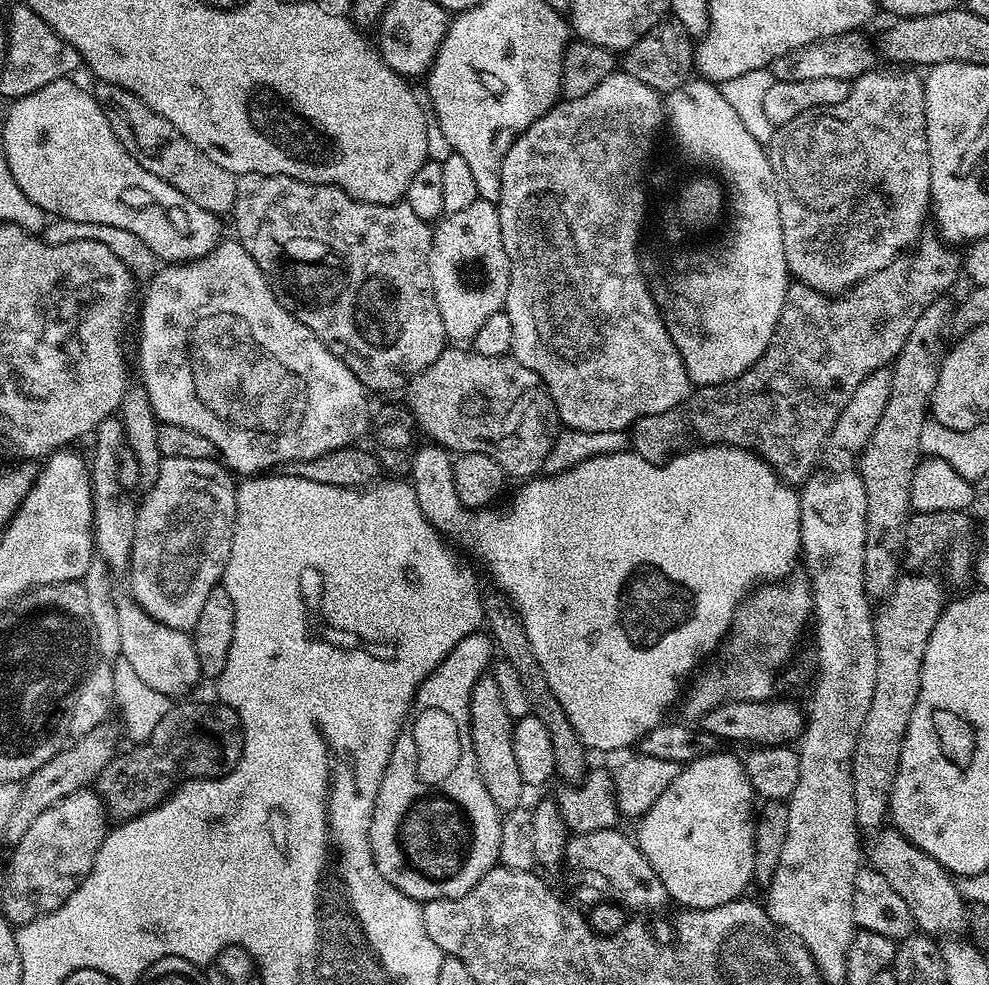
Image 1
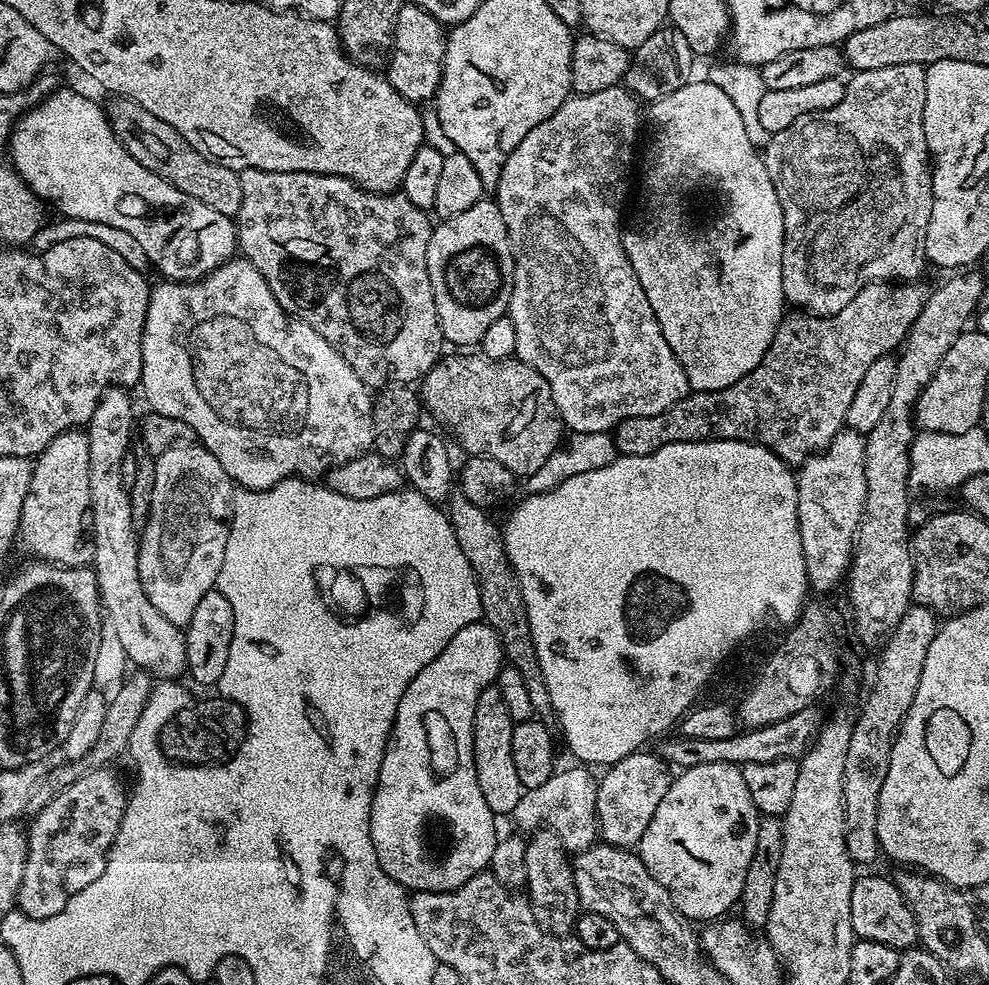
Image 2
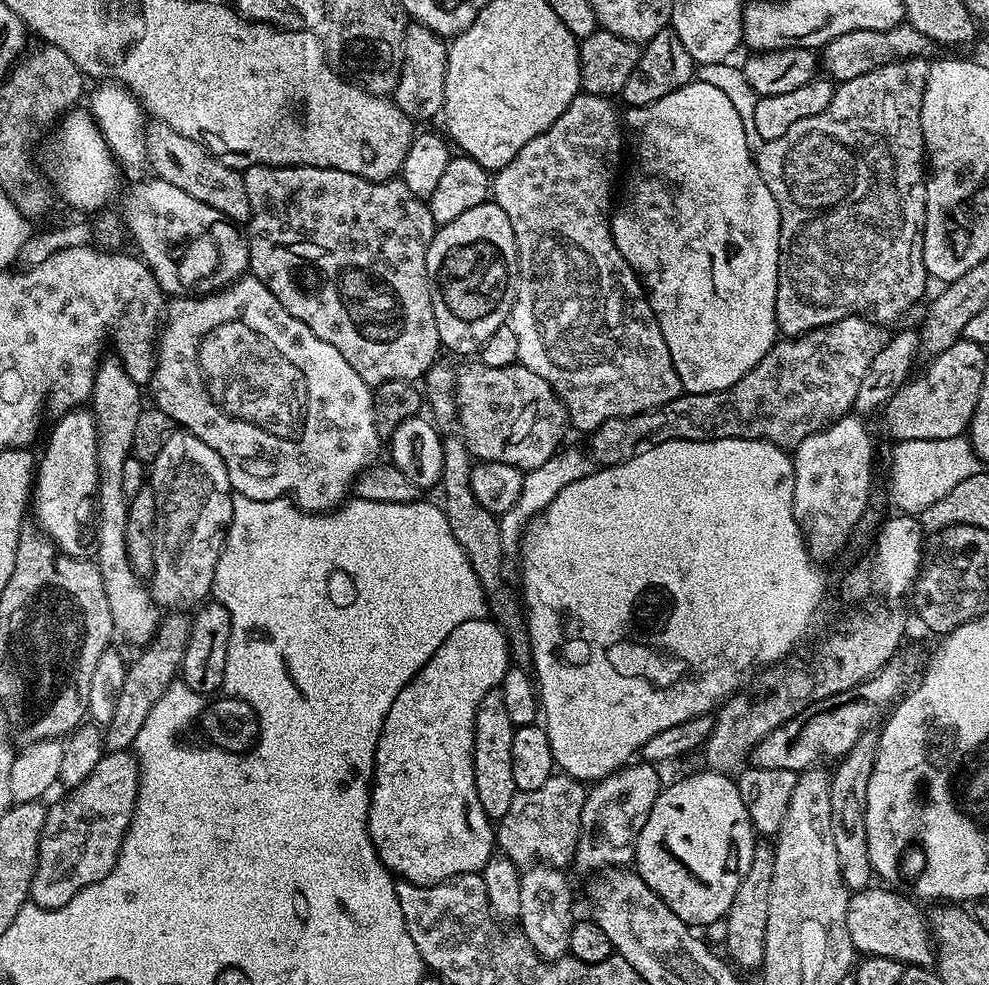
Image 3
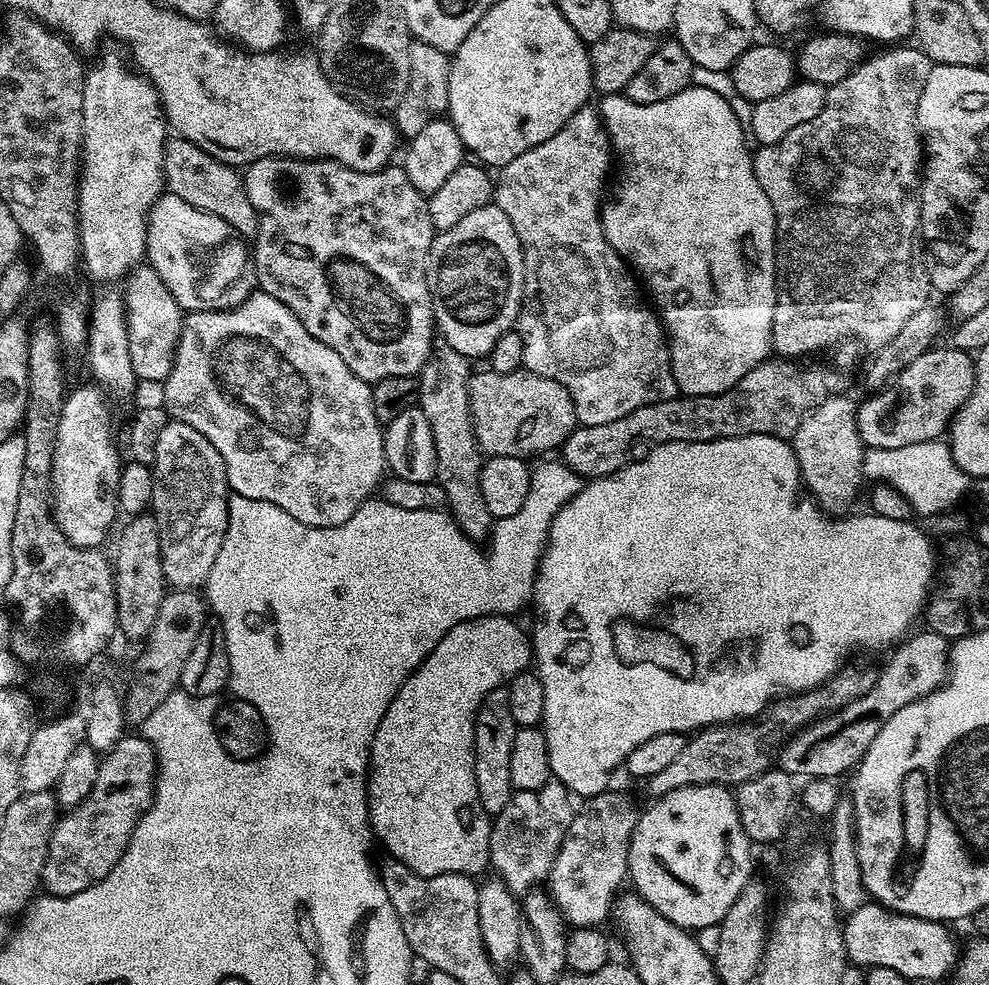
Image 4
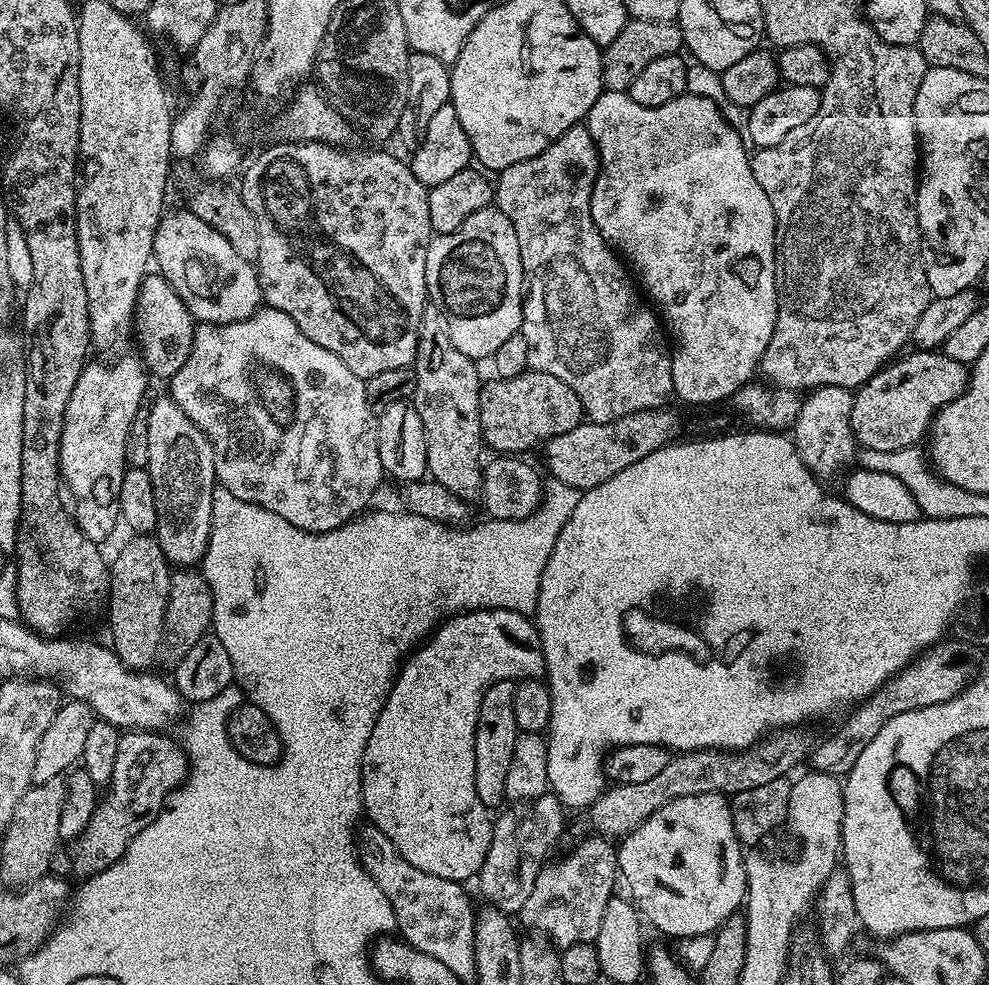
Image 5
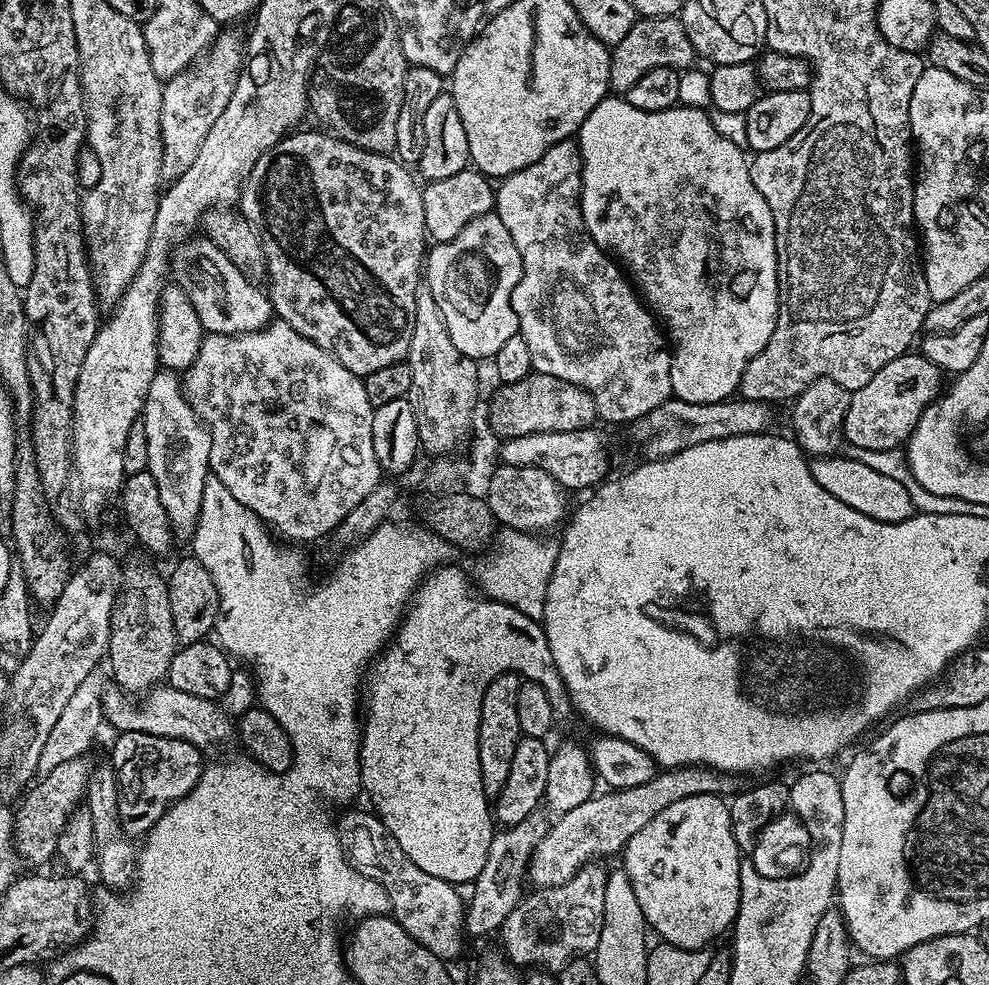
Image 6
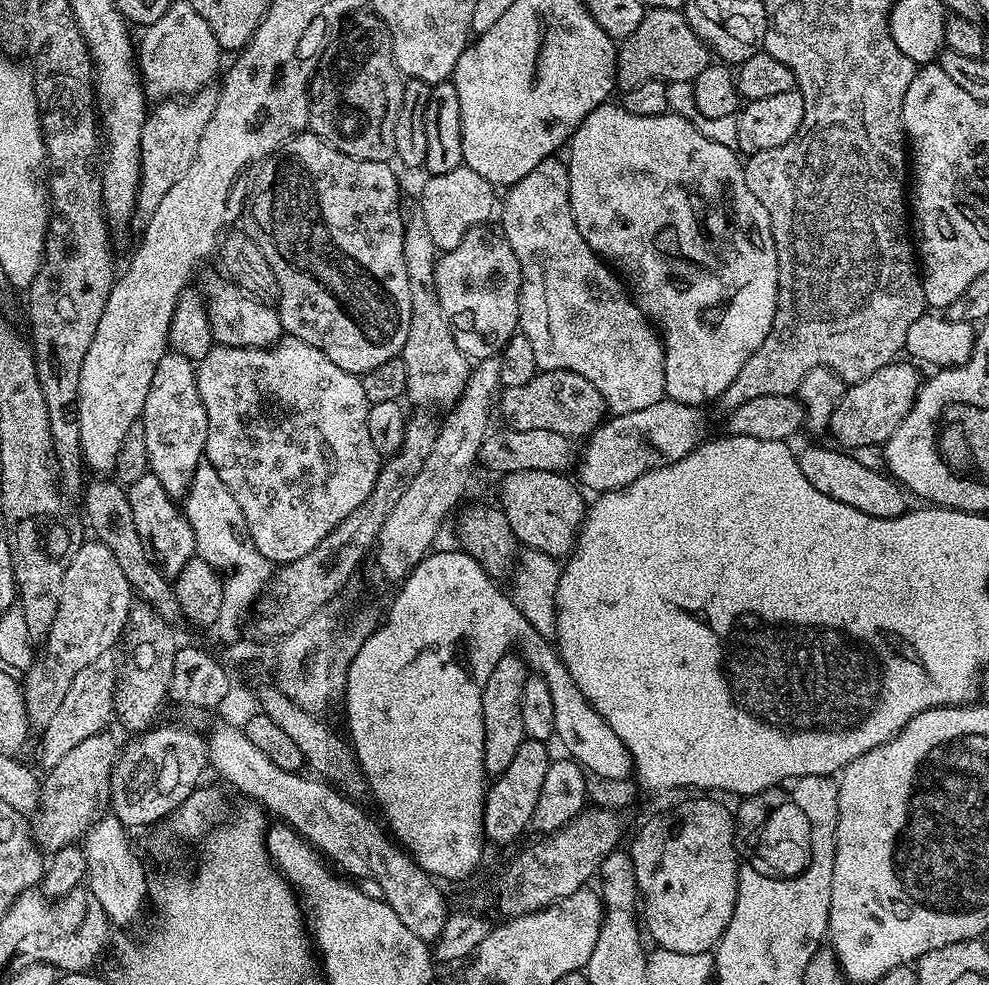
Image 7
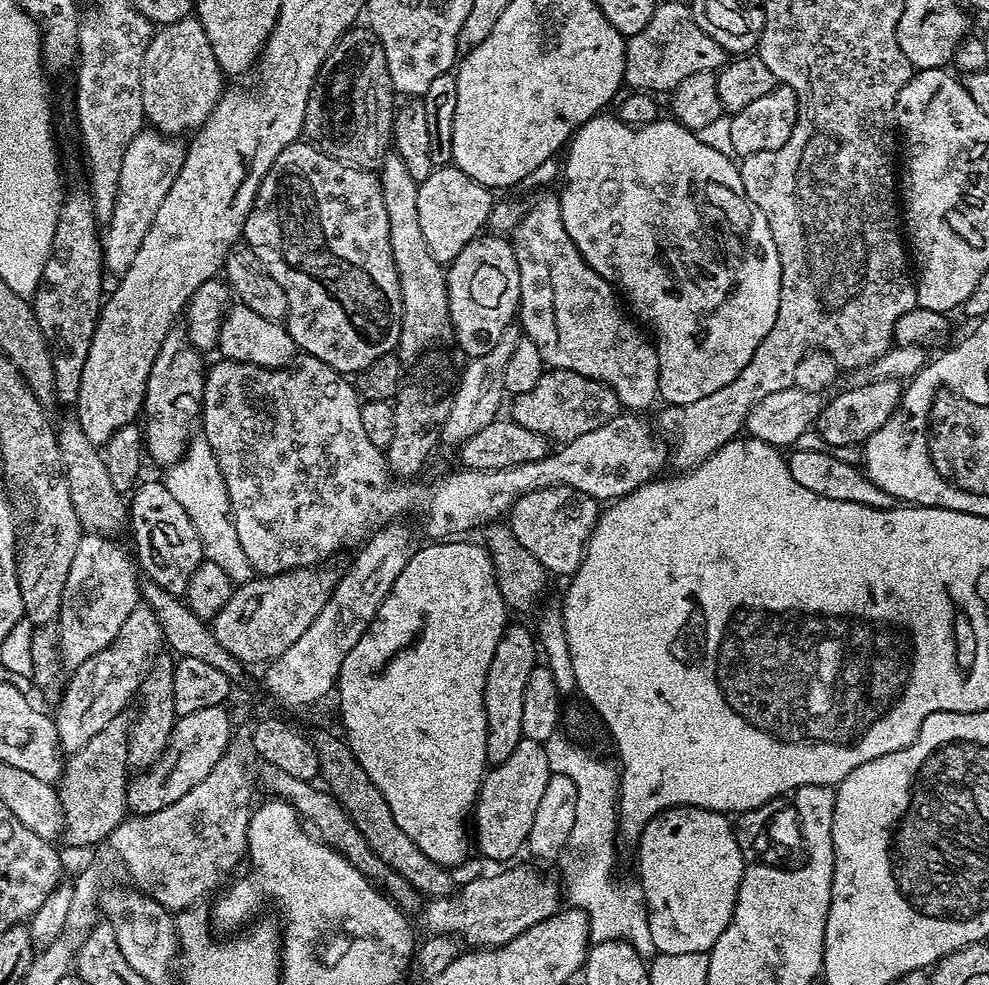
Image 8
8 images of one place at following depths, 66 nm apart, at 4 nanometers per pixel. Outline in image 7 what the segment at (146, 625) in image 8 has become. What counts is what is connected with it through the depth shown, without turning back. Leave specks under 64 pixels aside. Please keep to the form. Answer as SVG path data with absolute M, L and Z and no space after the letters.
M115 651L102 654L102 658L94 658L90 666L78 670L74 674L74 682L70 682L70 690L66 690L66 698L62 698L62 706L58 706L58 711L54 718L50 718L48 725L42 730L44 736L40 740L40 760L44 763L45 769L58 766L78 742L85 738L101 735L108 724L108 719L113 719L116 706L116 682L118 679L118 664L116 668Z

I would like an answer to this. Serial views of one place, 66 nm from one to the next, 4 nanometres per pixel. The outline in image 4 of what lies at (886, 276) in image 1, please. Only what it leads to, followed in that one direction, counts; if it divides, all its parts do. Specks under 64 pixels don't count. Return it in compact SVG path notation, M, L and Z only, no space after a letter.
M769 358L764 360L750 374L746 374L730 390L713 396L677 395L674 400L663 400L650 406L642 406L626 418L618 418L618 422L605 422L603 426L578 426L564 439L562 459L570 470L579 472L585 478L609 476L624 465L632 464L644 457L649 448L657 448L660 444L670 442L702 442L703 440L725 440L735 436L776 436L780 440L791 441L804 421L804 417L822 401L831 396L839 396L845 391L843 371L835 367L823 368L820 364L812 364L803 368L803 363L793 362L788 358Z

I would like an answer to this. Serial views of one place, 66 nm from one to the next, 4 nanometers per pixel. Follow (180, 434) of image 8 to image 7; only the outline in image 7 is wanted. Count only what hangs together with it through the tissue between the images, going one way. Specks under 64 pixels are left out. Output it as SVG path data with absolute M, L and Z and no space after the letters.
M171 350L165 352L162 362L158 362L154 370L154 382L150 382L150 394L146 394L146 406L142 417L151 475L156 476L158 482L162 482L162 487L166 489L166 494L174 498L183 498L188 495L192 475L205 459L204 447L208 441L208 419L206 406L198 394L196 369L197 365L182 354Z

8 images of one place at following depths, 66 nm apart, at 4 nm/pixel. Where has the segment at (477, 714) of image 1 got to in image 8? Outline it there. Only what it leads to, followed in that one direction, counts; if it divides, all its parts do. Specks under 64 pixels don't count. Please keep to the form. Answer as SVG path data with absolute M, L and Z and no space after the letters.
M515 622L504 629L502 638L494 650L494 658L490 662L490 670L486 674L486 690L484 705L486 706L486 758L489 765L501 764L510 758L514 746L524 739L522 734L522 701L526 691L526 678L530 678L530 670L538 663L538 640L528 628Z

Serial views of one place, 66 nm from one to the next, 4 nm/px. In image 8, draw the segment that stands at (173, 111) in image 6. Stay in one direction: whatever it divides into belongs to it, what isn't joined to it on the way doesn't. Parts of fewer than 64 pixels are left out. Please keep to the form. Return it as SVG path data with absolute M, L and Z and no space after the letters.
M141 130L130 142L122 158L114 214L106 221L108 233L105 231L102 236L104 266L109 273L123 274L130 262L134 262L134 254L138 254L142 238L146 238L154 214L158 214L158 206L162 206L162 198L170 194L170 186L174 186L174 178L178 178L178 170L182 170L186 148L180 142L155 130Z

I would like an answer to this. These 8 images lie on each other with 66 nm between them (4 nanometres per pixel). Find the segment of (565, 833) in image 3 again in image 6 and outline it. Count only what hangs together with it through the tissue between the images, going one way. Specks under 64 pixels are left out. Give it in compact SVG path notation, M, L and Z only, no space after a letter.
M537 810L530 813L526 818L522 818L522 822L517 824L509 824L501 827L495 833L490 842L490 854L486 854L486 866L482 866L482 874L478 874L478 878L474 881L474 889L476 893L472 896L472 901L469 899L466 904L466 915L464 917L464 931L469 937L472 936L488 936L495 933L504 923L506 918L520 905L522 897L525 895L526 888L523 888L516 880L524 880L532 851L538 846L538 842L547 834L550 824L546 819L545 813Z

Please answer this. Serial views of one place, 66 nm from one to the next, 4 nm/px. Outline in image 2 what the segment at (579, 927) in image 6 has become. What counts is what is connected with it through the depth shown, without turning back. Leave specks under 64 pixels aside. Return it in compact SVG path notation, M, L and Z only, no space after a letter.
M648 750L631 752L617 764L611 765L604 777L599 777L596 786L596 823L599 839L603 843L632 850L639 845L642 834L646 834L646 826L650 826L650 818L654 818L654 810L658 810L658 802L662 802L662 797L673 782L673 777L668 776L669 765L659 755L651 754Z

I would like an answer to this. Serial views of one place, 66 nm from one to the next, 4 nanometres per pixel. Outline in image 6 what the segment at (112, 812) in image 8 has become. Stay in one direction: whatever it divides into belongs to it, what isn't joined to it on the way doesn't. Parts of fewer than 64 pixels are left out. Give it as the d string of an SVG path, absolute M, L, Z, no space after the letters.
M84 756L70 758L70 762L62 762L62 766L50 770L50 774L40 776L27 789L29 792L25 794L20 809L15 809L12 829L12 843L21 861L29 860L32 864L44 864L56 856L58 838L70 814L85 799L88 791L88 779L93 765L87 764L86 761Z

